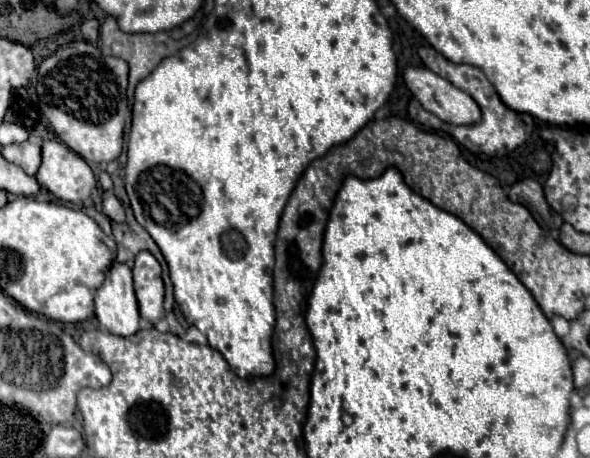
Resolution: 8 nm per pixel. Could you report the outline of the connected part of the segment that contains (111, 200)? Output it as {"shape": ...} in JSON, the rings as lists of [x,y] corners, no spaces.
{"shape":[[[109,190],[103,194],[103,212],[113,220],[113,222],[125,222],[125,210],[121,202],[115,198],[115,194]]]}

